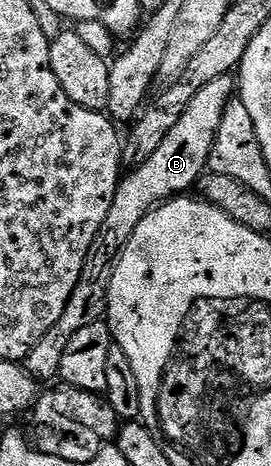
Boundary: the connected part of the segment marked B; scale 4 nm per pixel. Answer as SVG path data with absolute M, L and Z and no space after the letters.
M230 75L219 76L219 80L211 80L204 88L199 88L199 93L187 104L187 112L179 116L175 128L167 132L163 144L155 148L151 160L147 164L139 164L117 183L115 200L111 200L111 212L107 212L107 220L103 220L103 228L99 228L99 236L89 249L87 260L83 264L83 272L79 276L79 284L75 284L75 292L71 292L71 300L67 300L67 308L63 316L31 348L31 352L23 360L25 371L37 379L38 383L49 384L52 378L56 379L61 372L63 364L63 351L71 341L71 336L79 332L79 328L87 328L87 324L95 324L106 317L108 308L108 284L112 278L114 263L125 245L131 240L135 228L158 206L166 203L171 198L184 195L192 191L206 173L211 148L215 144L215 136L219 132L219 120L223 120L223 108L235 97L235 82Z

